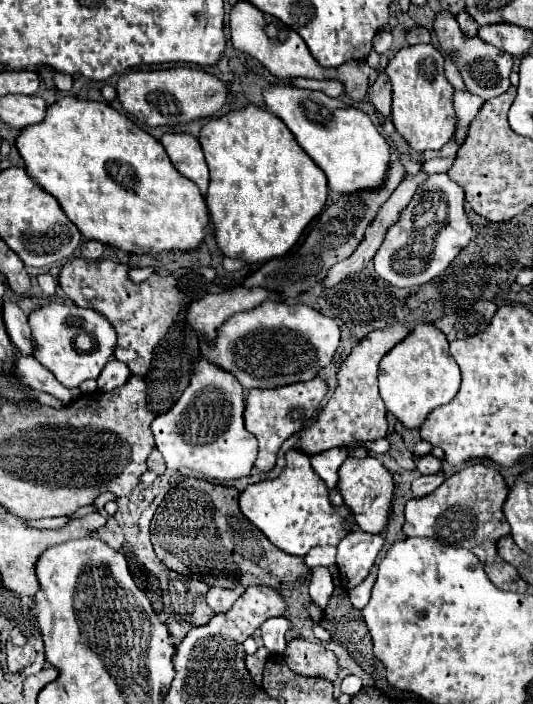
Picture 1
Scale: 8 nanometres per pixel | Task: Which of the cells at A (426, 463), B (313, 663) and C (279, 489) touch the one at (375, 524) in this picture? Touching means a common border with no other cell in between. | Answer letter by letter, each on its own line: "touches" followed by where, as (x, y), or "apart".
A: apart
B: apart
C: touches (348, 510)

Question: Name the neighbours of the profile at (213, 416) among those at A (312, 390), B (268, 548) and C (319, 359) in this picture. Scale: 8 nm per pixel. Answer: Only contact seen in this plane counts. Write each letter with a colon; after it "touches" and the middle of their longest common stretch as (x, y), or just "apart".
A: touches (248, 430)
B: touches (214, 480)
C: touches (224, 370)

